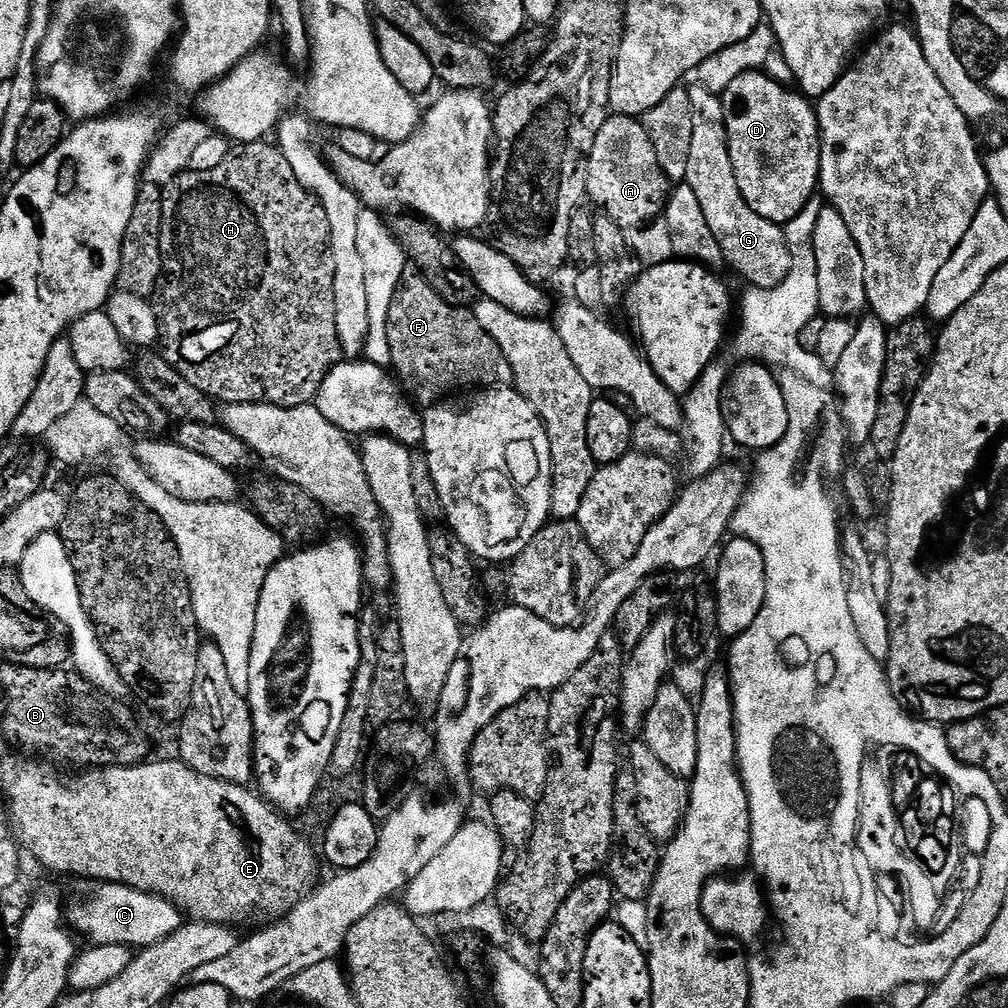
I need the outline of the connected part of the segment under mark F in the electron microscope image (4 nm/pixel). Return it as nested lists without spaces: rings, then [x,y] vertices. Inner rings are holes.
[[[405,267],[402,278],[398,282],[398,290],[394,290],[394,302],[390,302],[388,341],[392,355],[392,368],[397,372],[395,375],[406,389],[407,395],[415,398],[420,404],[424,403],[424,406],[431,406],[451,397],[455,393],[452,392],[455,388],[472,390],[477,386],[511,385],[513,379],[510,362],[502,354],[498,342],[494,342],[492,335],[480,325],[475,311],[467,307],[450,305],[439,296],[436,290],[430,292],[429,286],[422,284],[426,281],[423,274],[415,267]]]

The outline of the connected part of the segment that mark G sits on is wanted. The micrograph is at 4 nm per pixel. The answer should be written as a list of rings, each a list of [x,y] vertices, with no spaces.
[[[702,86],[695,87],[688,88],[694,130],[692,131],[692,141],[690,142],[690,150],[688,151],[688,179],[686,183],[692,187],[694,194],[698,194],[698,202],[702,202],[702,214],[706,214],[706,222],[710,222],[710,230],[714,230],[714,238],[718,238],[718,246],[722,250],[727,267],[732,267],[742,279],[749,280],[746,282],[753,288],[776,288],[783,285],[787,276],[791,276],[791,256],[790,250],[787,248],[787,240],[784,237],[784,228],[781,225],[770,222],[766,218],[762,218],[758,214],[754,214],[754,210],[750,210],[750,206],[746,206],[746,198],[742,198],[742,190],[738,190],[738,182],[734,178],[734,166],[730,162],[730,154],[728,153],[728,135],[726,134],[726,126],[724,125],[724,101],[715,92],[706,90]]]

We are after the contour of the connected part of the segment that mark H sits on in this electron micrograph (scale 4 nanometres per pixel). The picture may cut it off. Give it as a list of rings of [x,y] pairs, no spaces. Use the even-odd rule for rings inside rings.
[[[257,142],[257,143],[254,143],[254,144],[241,144],[241,143],[237,143],[237,144],[236,144],[236,145],[235,145],[235,147],[233,147],[233,148],[232,148],[232,149],[231,149],[231,151],[229,151],[229,153],[228,153],[228,157],[227,157],[227,158],[226,158],[226,162],[222,162],[222,166],[214,166],[214,170],[202,170],[202,171],[201,171],[201,172],[193,172],[193,171],[191,171],[191,170],[189,170],[189,171],[187,171],[187,172],[181,172],[181,173],[180,173],[180,176],[179,176],[179,177],[178,177],[178,178],[174,178],[174,182],[173,182],[173,183],[172,183],[172,184],[169,184],[169,185],[167,185],[167,188],[166,188],[166,191],[165,191],[165,192],[164,192],[164,217],[163,217],[163,218],[162,218],[162,238],[161,238],[161,239],[160,239],[160,245],[161,245],[161,246],[162,246],[162,258],[163,258],[163,259],[164,259],[164,271],[163,271],[163,273],[162,273],[162,287],[161,287],[161,288],[160,288],[160,289],[159,289],[159,292],[158,292],[158,297],[159,297],[159,296],[160,296],[160,300],[159,300],[159,299],[158,299],[158,304],[159,304],[159,308],[158,308],[158,315],[159,315],[159,318],[160,318],[160,340],[161,340],[161,341],[162,341],[162,348],[163,348],[163,344],[164,344],[164,349],[162,349],[162,355],[163,355],[163,357],[164,357],[164,358],[165,358],[165,359],[167,359],[167,360],[168,360],[168,361],[169,361],[169,363],[171,363],[171,364],[172,364],[172,365],[173,365],[173,367],[175,367],[175,368],[176,368],[176,369],[177,369],[177,370],[178,370],[178,372],[179,372],[179,374],[182,374],[182,376],[183,376],[183,378],[186,378],[186,382],[190,382],[190,384],[191,384],[191,385],[193,385],[193,386],[196,386],[196,387],[197,387],[197,388],[198,388],[198,390],[200,390],[200,391],[202,391],[202,392],[204,392],[204,393],[205,393],[205,394],[206,394],[206,395],[208,395],[208,396],[210,396],[210,397],[212,397],[212,399],[213,399],[213,400],[214,400],[214,401],[216,401],[216,402],[221,402],[221,400],[224,400],[224,401],[223,401],[223,403],[224,403],[224,404],[225,404],[225,405],[230,405],[230,404],[276,404],[276,405],[277,405],[277,406],[278,406],[278,407],[280,407],[280,408],[297,408],[297,407],[298,407],[298,406],[302,406],[302,405],[303,405],[303,404],[312,404],[312,403],[313,403],[313,401],[315,401],[315,399],[316,399],[316,396],[317,396],[317,395],[318,395],[318,393],[319,393],[319,388],[320,388],[320,387],[321,387],[321,386],[322,386],[322,384],[323,384],[323,380],[324,380],[324,379],[326,379],[326,378],[327,378],[327,377],[328,377],[328,375],[329,375],[329,374],[330,374],[330,372],[331,372],[331,370],[332,370],[332,368],[333,368],[333,367],[335,367],[335,365],[336,365],[336,364],[339,364],[339,363],[340,363],[340,362],[341,362],[341,360],[342,360],[342,353],[341,353],[341,350],[340,350],[340,339],[339,339],[339,338],[338,338],[338,322],[337,322],[337,321],[336,321],[336,311],[335,311],[335,310],[334,310],[334,254],[333,254],[333,253],[332,253],[332,239],[331,239],[331,238],[330,238],[330,222],[329,222],[329,221],[328,221],[328,219],[327,219],[327,218],[326,218],[326,210],[325,210],[325,209],[324,209],[324,208],[323,208],[323,207],[322,207],[322,205],[321,205],[321,204],[320,204],[320,199],[319,199],[319,198],[318,198],[318,197],[317,197],[317,196],[313,196],[313,195],[312,195],[312,193],[311,193],[311,192],[307,192],[307,191],[306,191],[306,189],[305,189],[305,188],[303,188],[303,187],[302,187],[302,185],[300,185],[300,183],[299,183],[299,182],[297,182],[297,180],[296,180],[296,179],[295,179],[295,178],[294,178],[294,170],[290,170],[290,162],[286,162],[286,158],[285,158],[285,157],[284,157],[284,156],[283,156],[283,155],[282,155],[282,153],[280,153],[280,149],[279,149],[279,147],[277,147],[277,145],[276,145],[276,144],[275,144],[275,143],[272,143],[272,144],[268,144],[268,143],[269,143],[269,142]]]

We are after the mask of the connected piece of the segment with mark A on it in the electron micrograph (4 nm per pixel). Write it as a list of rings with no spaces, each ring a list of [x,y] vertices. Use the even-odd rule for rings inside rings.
[[[609,115],[602,130],[594,138],[594,146],[588,155],[589,165],[608,164],[604,172],[604,184],[591,193],[590,200],[607,215],[613,217],[620,228],[651,222],[661,215],[670,195],[670,181],[658,162],[658,154],[646,134],[643,123],[635,116]]]

